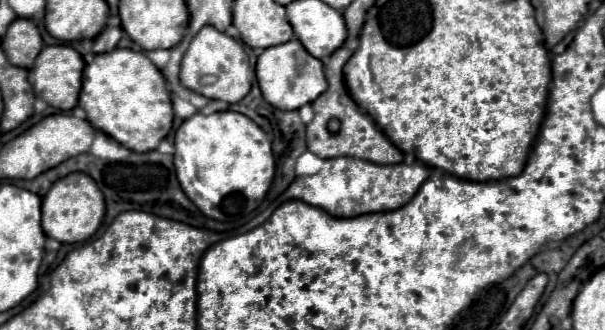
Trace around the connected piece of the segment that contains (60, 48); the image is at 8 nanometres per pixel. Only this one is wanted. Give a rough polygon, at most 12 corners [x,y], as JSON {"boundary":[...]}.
{"boundary":[[47,45],[28,72],[34,94],[55,109],[73,109],[83,57]]}

